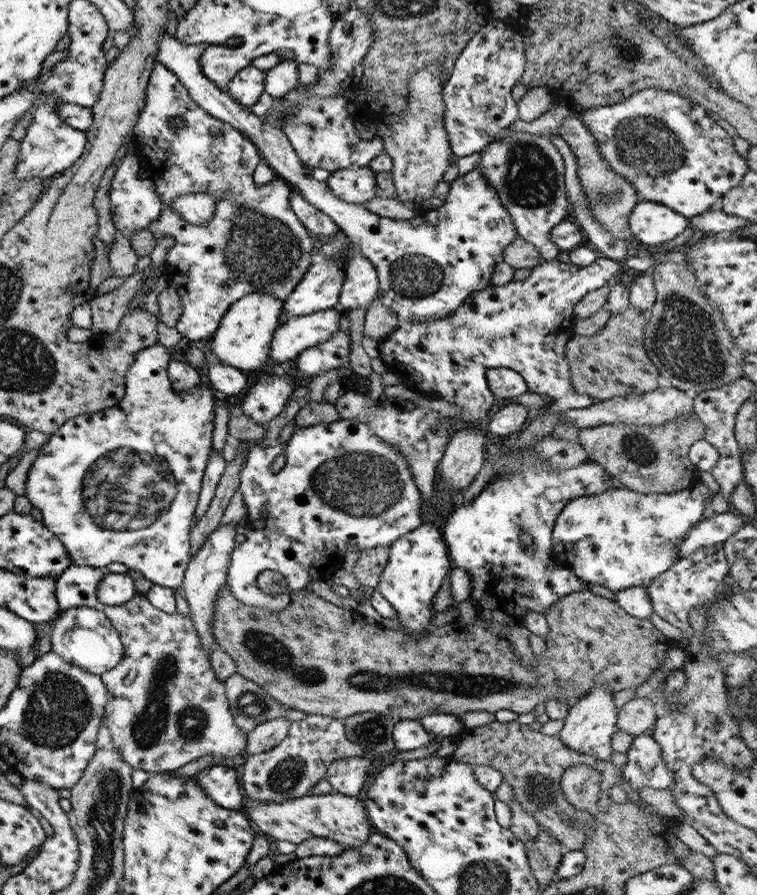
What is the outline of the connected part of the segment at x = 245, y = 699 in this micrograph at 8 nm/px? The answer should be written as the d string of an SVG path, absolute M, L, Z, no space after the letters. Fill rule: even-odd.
M236 673L224 680L224 689L229 710L233 715L233 724L244 735L272 718L285 717L289 722L293 722L308 715L288 707L282 708L282 705L258 684Z

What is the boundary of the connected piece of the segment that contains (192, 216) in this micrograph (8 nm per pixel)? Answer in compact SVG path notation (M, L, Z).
M211 194L179 195L169 202L169 209L177 211L189 224L201 226L211 220L216 205L214 200Z

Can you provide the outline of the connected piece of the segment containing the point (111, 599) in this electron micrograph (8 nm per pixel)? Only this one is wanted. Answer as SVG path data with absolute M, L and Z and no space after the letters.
M109 573L98 579L96 600L100 606L119 606L127 603L136 594L132 573Z

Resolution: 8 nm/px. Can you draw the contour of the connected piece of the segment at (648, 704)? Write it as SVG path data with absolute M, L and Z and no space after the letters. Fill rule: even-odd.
M633 697L618 708L616 731L626 733L633 738L643 735L645 730L653 728L658 715L649 697Z

